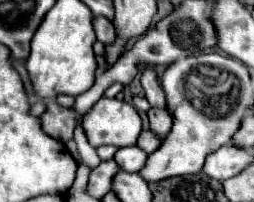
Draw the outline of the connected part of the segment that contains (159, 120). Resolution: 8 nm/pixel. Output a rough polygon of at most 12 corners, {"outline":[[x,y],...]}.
{"outline":[[150,107],[150,129],[160,137],[172,129],[168,109]]}

